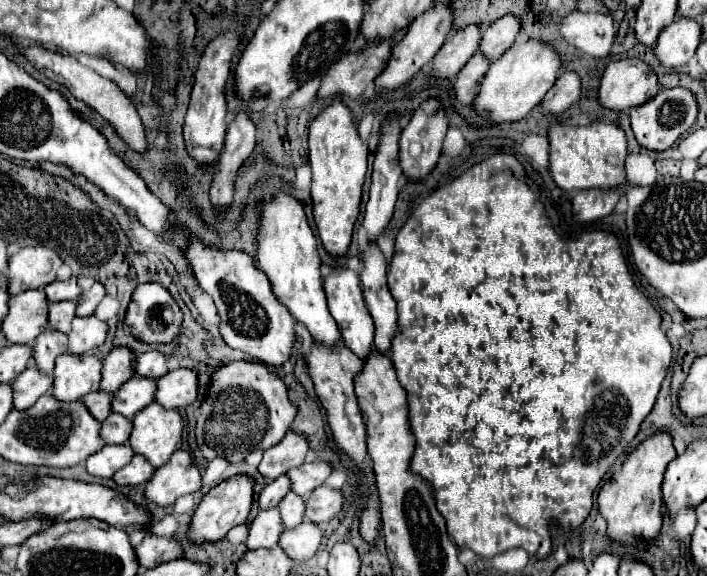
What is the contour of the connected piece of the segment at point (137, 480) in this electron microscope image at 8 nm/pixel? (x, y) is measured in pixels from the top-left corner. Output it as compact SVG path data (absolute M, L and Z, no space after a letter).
M133 456L133 460L123 466L115 476L113 480L117 484L127 484L127 486L139 486L139 484L147 484L147 480L153 476L155 468L149 464L149 460L145 460L143 456Z

